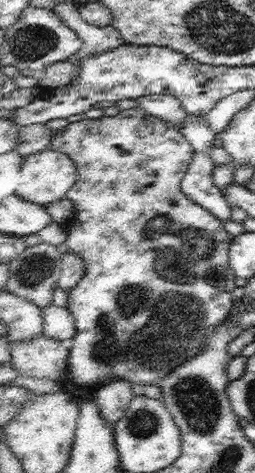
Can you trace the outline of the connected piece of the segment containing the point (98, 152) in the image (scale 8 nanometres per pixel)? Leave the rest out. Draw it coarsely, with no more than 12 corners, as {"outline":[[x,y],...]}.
{"outline":[[142,106],[79,169],[73,381],[160,385],[234,314],[235,237]]}

